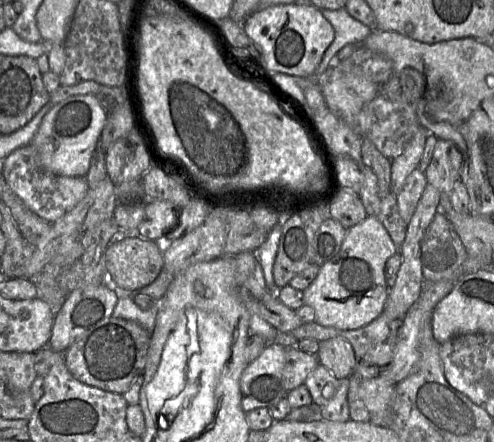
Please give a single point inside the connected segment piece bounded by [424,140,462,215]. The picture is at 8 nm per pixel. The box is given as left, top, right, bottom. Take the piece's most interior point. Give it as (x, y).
(444, 169)

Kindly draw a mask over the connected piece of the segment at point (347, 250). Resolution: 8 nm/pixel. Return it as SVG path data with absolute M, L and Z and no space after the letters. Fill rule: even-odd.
M368 216L347 229L337 255L320 266L316 278L303 290L304 304L314 309L314 322L339 330L356 330L381 315L388 297L385 264L398 251L385 227L375 217Z

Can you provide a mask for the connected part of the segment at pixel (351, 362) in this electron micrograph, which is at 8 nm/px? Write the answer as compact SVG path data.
M341 337L320 342L316 356L319 364L326 367L340 381L354 373L356 366L354 349L349 341Z

